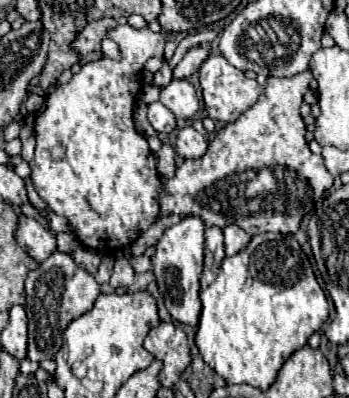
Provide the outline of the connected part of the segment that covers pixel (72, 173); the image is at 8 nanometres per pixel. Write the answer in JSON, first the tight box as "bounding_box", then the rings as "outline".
{"bounding_box":[30,24,166,256],"outline":[[[128,24],[110,30],[108,38],[120,46],[122,60],[116,62],[102,58],[98,62],[84,64],[70,82],[62,84],[60,90],[48,96],[48,106],[44,106],[42,114],[36,116],[36,154],[30,162],[32,182],[38,196],[52,212],[64,216],[70,222],[74,234],[86,248],[102,256],[114,256],[116,250],[130,246],[142,232],[150,228],[150,224],[160,214],[158,196],[162,190],[162,182],[156,172],[156,156],[152,154],[146,138],[136,132],[132,112],[136,96],[142,88],[136,74],[142,70],[148,58],[164,56],[166,38],[162,32],[152,32],[148,26],[136,30]]]}

